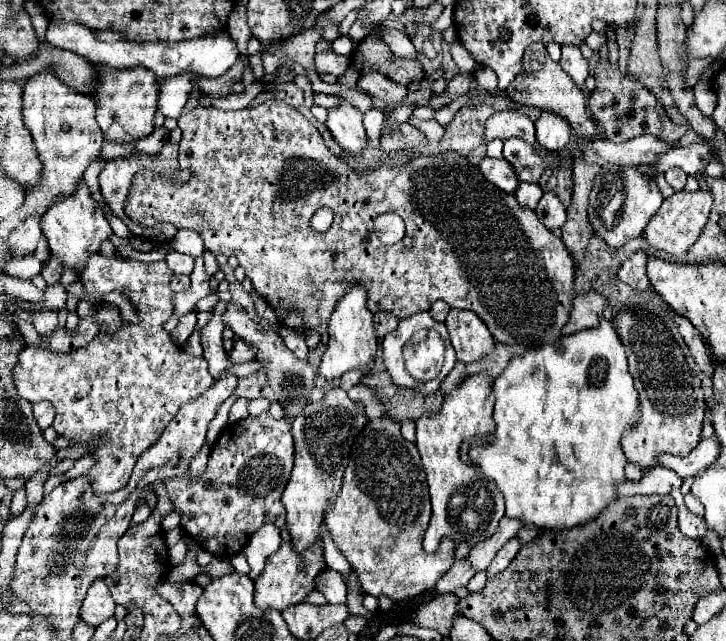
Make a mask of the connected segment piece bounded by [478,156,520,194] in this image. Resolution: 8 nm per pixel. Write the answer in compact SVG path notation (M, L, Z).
M486 156L478 168L480 168L482 174L484 174L494 186L498 186L500 190L510 192L510 194L516 192L520 180L518 180L514 168L512 168L504 158L494 160L494 158L488 158L488 156Z

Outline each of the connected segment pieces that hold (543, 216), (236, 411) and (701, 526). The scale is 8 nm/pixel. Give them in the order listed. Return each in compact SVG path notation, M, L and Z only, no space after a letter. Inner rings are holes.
M544 194L542 200L538 202L536 216L538 216L538 220L540 220L548 230L554 232L554 230L562 228L564 220L566 220L566 208L564 208L562 202L558 200L558 196L554 196L554 194Z
M238 398L234 402L234 406L230 408L230 422L238 422L248 416L248 402L250 402L248 398Z
M674 488L670 492L670 496L676 500L676 506L678 506L678 526L680 526L680 532L688 538L694 538L694 540L702 540L706 536L706 520L702 516L694 516L686 504L684 504L684 496L678 488Z

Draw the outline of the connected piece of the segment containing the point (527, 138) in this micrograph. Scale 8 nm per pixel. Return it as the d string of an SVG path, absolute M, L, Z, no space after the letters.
M516 110L510 112L500 112L494 114L488 122L486 122L486 132L484 132L484 142L490 142L492 138L510 138L510 136L518 136L524 142L528 142L532 148L536 148L536 152L542 150L542 146L536 140L536 130L534 130L534 122L526 116L520 114Z

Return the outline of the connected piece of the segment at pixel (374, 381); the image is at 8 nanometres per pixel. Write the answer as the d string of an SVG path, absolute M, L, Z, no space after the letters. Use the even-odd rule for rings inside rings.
M384 370L380 374L362 376L362 384L376 388L382 394L382 404L386 406L386 416L396 422L402 420L418 420L418 416L426 412L436 412L438 404L444 400L444 392L436 390L434 394L424 396L416 388L398 388L394 386L390 374Z

